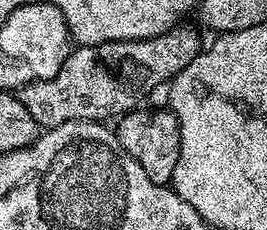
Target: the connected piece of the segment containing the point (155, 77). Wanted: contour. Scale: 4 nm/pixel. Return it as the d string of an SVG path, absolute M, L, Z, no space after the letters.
M185 25L172 26L165 34L157 34L151 38L129 38L71 49L60 72L56 72L56 76L52 76L48 80L29 82L27 86L22 87L20 97L24 108L28 108L28 112L32 112L32 120L36 120L39 127L42 128L59 126L76 120L105 123L110 120L106 118L114 120L123 114L130 113L131 110L139 109L145 103L142 101L161 82L169 83L180 71L188 68L188 64L192 64L192 60L196 60L198 54L202 53L204 41L202 42L201 36L198 35L199 27Z

